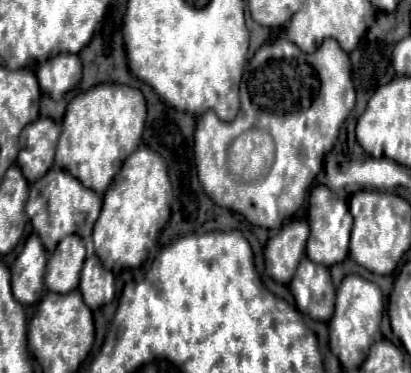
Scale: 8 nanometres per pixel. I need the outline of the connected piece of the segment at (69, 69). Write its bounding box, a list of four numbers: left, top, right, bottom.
[36,54,82,100]

